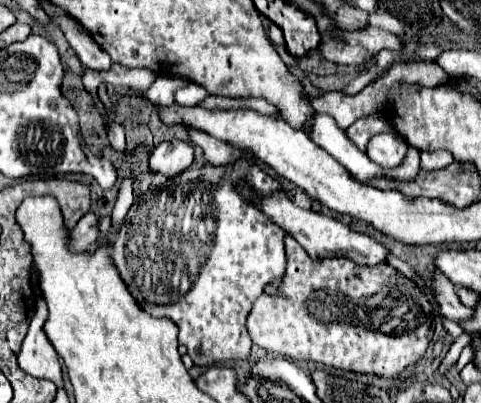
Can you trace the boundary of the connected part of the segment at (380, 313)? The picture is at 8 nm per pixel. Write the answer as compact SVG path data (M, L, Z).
M285 237L285 253L287 253L287 269L281 285L275 295L261 295L247 319L249 335L253 343L259 347L297 359L319 361L337 369L355 371L355 373L375 373L383 377L399 375L407 365L417 363L427 345L429 331L433 325L433 307L427 301L425 293L391 265L379 265L377 269L363 269L361 265L353 265L343 257L327 257L327 259L311 259L307 251L293 241L293 237Z

